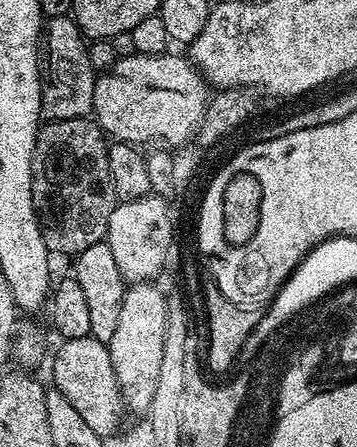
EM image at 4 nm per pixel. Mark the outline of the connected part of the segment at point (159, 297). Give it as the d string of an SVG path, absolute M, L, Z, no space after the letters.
M152 282L132 284L125 289L118 328L107 342L114 374L129 411L147 411L155 398L162 367L163 341L166 340L168 298Z

